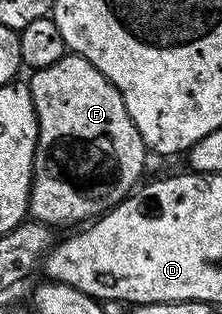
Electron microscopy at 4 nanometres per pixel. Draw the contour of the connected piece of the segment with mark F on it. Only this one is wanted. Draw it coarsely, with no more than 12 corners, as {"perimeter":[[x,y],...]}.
{"perimeter":[[80,55],[27,80],[35,222],[95,220],[141,182],[144,142]]}

